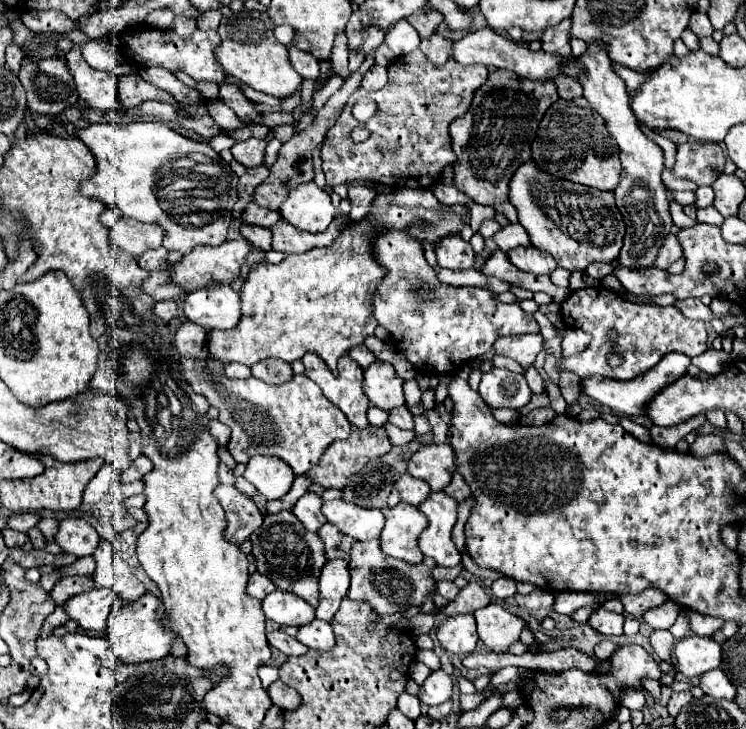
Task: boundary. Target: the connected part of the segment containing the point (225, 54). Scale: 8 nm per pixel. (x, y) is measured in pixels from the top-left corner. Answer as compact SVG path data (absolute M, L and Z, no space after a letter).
M245 9L239 15L233 15L231 21L223 19L221 27L217 29L223 43L215 49L215 55L227 75L233 75L255 91L269 93L277 99L287 99L301 87L303 77L293 69L289 61L289 49L275 39L273 29L275 25L269 21L267 13Z

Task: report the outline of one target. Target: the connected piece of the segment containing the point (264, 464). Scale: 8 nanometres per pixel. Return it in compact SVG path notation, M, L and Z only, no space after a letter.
M255 455L249 459L243 477L249 483L253 483L257 487L257 491L267 499L281 499L291 489L293 479L295 479L293 471L289 469L289 465L285 461L277 461L277 457L263 457L263 455Z

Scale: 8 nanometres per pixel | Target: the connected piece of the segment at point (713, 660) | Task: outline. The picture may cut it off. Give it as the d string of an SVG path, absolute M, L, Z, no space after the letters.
M689 635L675 645L675 657L685 677L701 677L721 665L721 645L711 637Z

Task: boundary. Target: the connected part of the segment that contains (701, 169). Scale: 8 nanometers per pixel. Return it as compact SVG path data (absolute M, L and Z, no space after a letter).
M685 141L677 147L677 163L673 175L689 179L701 185L713 185L713 181L723 173L725 155L719 143L709 141Z

